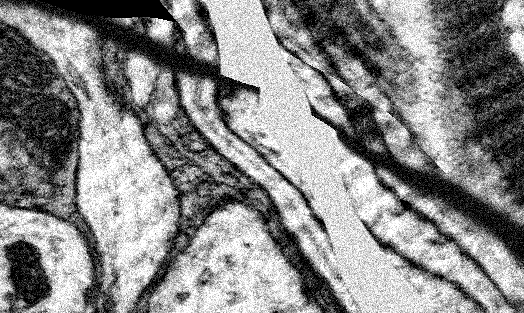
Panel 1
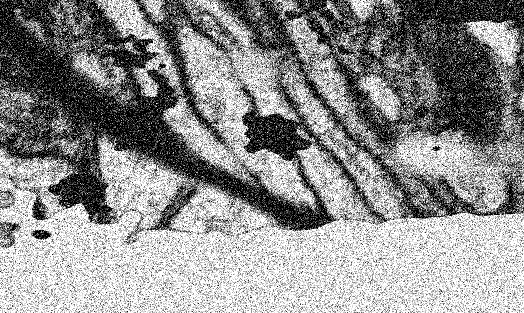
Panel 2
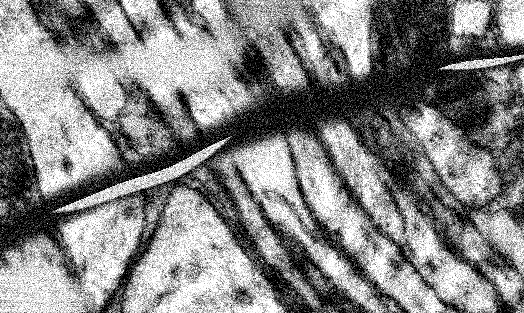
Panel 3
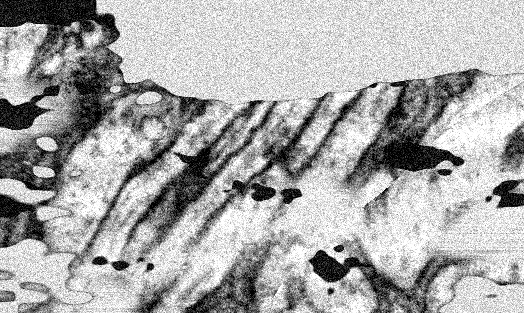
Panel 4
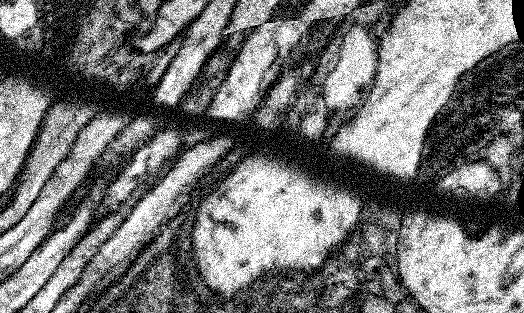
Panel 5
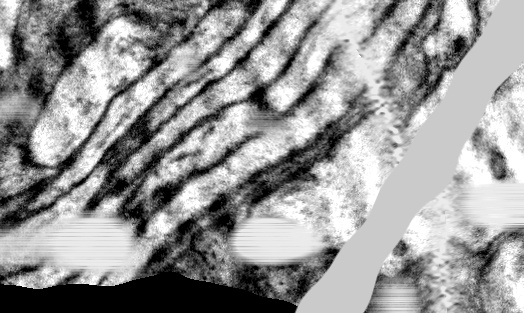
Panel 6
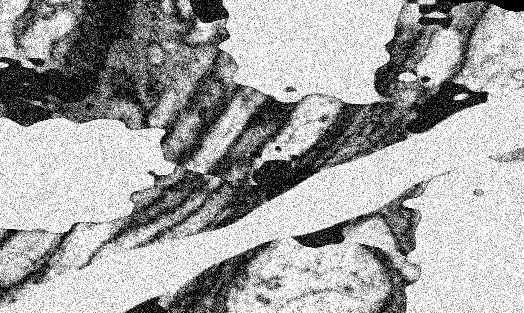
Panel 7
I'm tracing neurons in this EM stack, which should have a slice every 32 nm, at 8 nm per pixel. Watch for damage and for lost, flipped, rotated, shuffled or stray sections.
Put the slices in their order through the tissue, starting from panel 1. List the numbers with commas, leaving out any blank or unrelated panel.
1, 2, 3, 7, 5, 6, 4

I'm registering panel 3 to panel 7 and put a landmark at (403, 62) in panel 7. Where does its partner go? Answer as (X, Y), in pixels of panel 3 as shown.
(139, 86)

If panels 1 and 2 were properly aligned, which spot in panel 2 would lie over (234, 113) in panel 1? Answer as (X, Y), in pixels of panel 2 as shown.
(208, 95)

